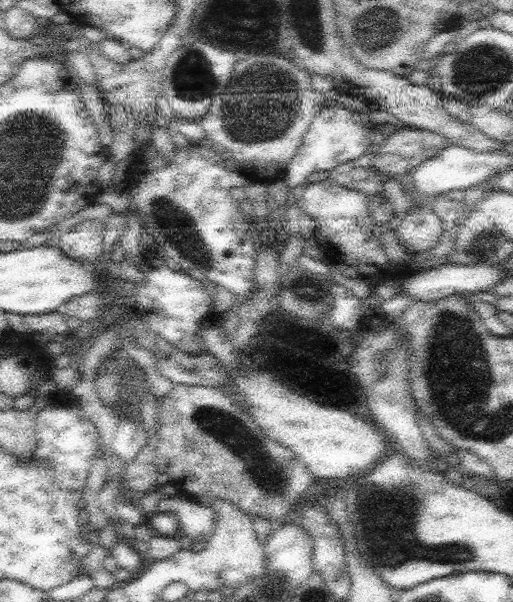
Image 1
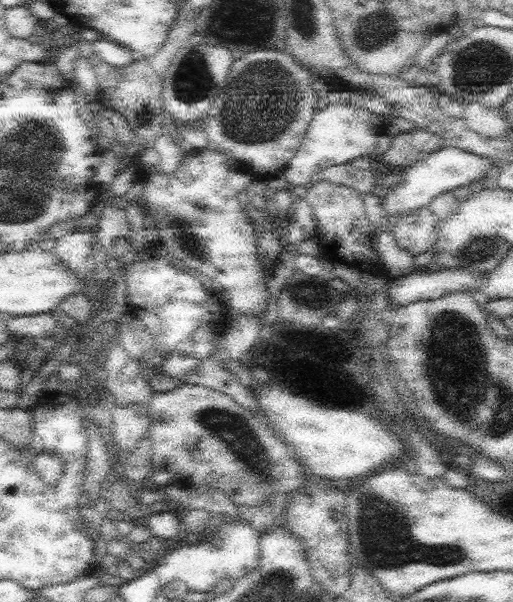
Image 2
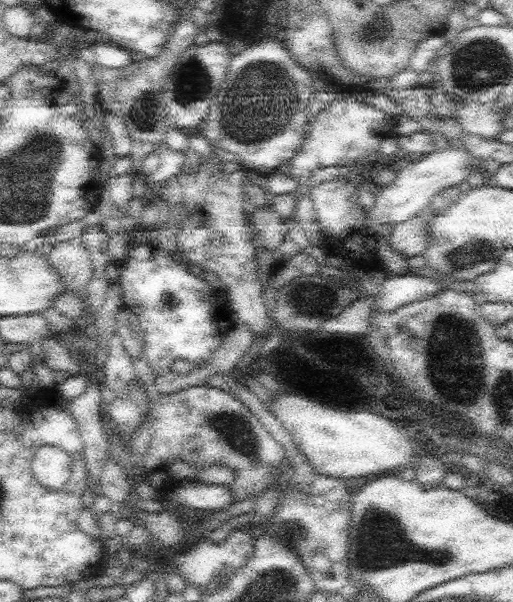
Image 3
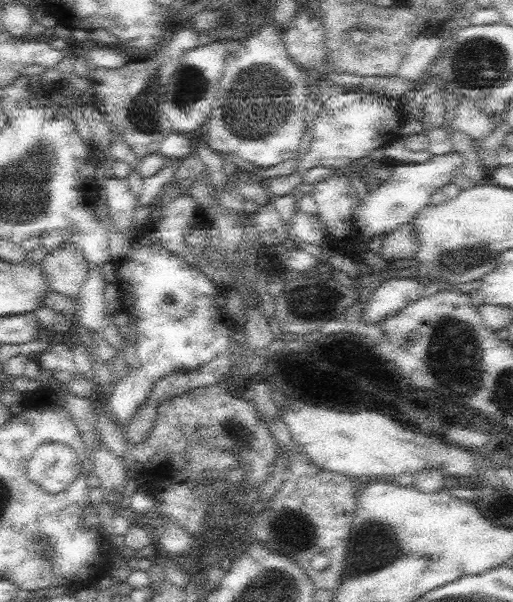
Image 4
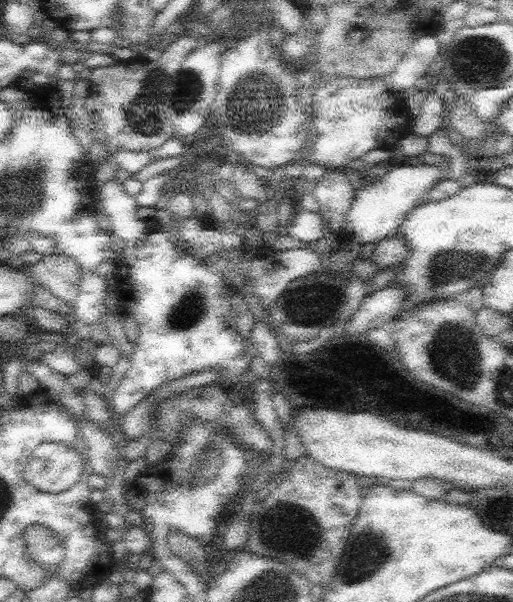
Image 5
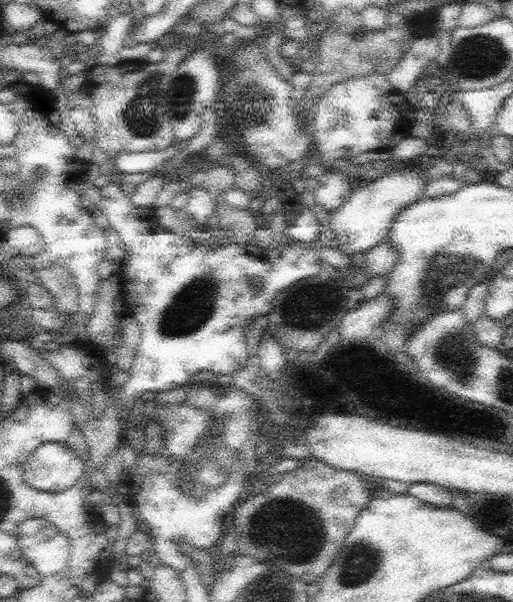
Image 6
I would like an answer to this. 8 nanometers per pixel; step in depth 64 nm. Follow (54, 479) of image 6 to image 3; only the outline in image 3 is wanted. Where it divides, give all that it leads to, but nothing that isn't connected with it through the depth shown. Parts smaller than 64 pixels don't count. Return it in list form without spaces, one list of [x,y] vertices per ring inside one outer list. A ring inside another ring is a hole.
[[[41,446],[31,458],[31,474],[51,492],[59,492],[73,474],[73,458],[59,446]]]

